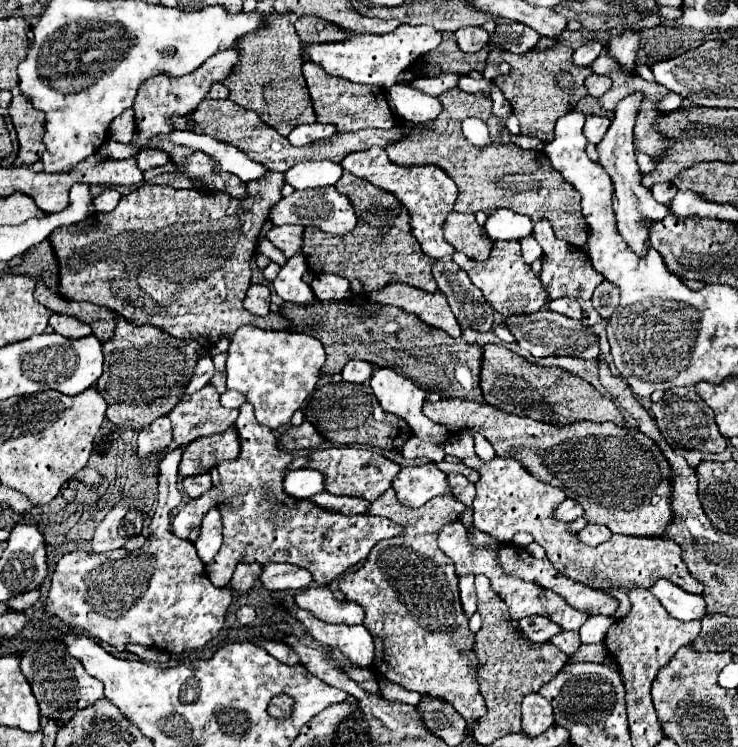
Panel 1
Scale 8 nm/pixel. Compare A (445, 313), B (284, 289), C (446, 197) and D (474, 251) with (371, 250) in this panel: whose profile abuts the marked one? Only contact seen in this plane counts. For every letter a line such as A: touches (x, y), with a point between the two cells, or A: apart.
A: touches (403, 283)
B: touches (305, 260)
C: touches (401, 205)
D: apart

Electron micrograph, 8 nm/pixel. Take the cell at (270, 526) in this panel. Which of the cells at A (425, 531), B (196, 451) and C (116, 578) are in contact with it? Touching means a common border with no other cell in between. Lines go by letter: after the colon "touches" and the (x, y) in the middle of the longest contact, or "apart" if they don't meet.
A: touches (387, 538)
B: touches (240, 449)
C: touches (211, 580)

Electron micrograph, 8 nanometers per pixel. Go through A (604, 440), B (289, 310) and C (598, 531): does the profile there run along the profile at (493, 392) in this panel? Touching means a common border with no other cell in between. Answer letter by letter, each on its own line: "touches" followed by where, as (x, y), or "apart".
A: touches (547, 421)
B: touches (479, 375)
C: apart

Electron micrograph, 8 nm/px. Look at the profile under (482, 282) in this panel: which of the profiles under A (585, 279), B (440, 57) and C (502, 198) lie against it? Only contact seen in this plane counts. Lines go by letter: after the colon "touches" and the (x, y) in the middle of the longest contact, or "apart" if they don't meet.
A: touches (543, 287)
B: apart
C: apart

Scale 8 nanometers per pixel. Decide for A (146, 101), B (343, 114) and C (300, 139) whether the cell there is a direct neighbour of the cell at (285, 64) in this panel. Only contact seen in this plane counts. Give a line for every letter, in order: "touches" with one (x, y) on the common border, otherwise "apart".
A: touches (236, 65)
B: touches (309, 91)
C: touches (300, 125)

